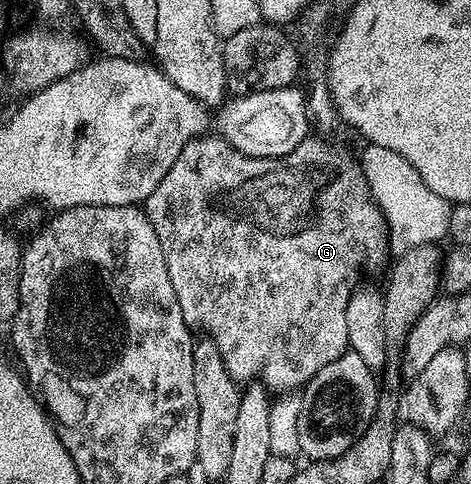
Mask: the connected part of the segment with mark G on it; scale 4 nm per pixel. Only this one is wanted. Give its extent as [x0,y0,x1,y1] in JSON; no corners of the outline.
[142,137,389,392]

